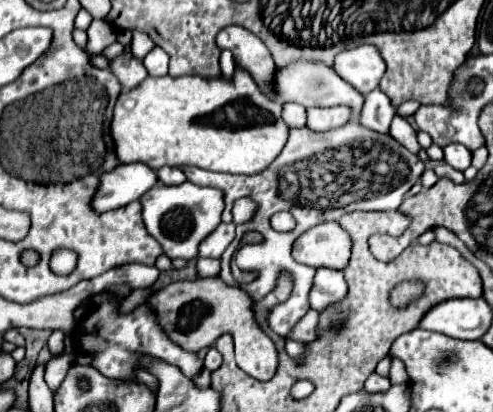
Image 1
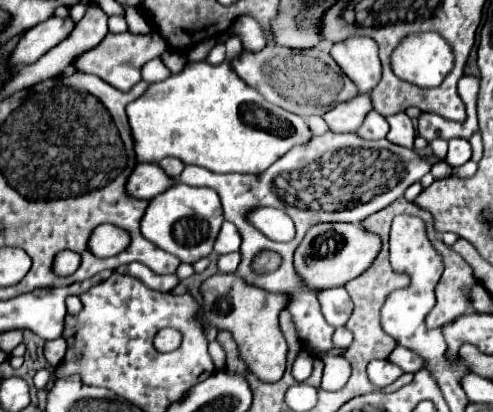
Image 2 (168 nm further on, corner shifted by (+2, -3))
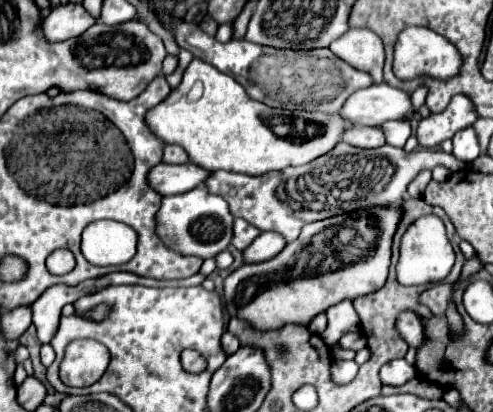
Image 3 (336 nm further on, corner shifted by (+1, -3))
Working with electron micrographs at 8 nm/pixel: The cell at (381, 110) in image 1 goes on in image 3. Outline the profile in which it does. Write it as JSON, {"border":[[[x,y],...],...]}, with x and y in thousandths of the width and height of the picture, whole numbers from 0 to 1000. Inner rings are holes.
{"border":[[[706,306],[694,325],[694,340],[726,354],[726,359],[767,359],[779,350],[779,325],[775,311],[726,311],[726,306]]]}

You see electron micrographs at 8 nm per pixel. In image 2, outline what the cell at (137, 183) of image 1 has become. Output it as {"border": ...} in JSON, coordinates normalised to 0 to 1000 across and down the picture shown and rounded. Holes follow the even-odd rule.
{"border":[[[278,398],[258,437],[258,466],[270,481],[310,485],[351,447],[355,437],[343,432],[323,398]]]}

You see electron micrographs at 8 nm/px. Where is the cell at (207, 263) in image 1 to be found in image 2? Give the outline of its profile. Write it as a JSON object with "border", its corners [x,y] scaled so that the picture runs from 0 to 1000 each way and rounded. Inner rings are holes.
{"border":[[[469,612],[469,617],[456,617],[444,626],[444,655],[448,660],[477,660],[481,646],[489,636],[489,617],[485,612]]]}

